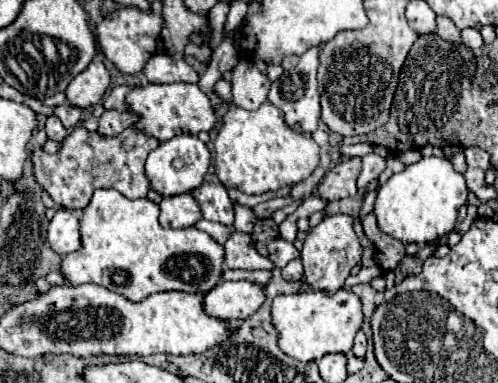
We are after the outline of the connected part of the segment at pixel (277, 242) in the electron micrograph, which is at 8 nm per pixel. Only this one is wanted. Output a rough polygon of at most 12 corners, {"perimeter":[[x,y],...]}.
{"perimeter":[[274,239],[268,257],[276,267],[300,257],[300,251],[286,239]]}

